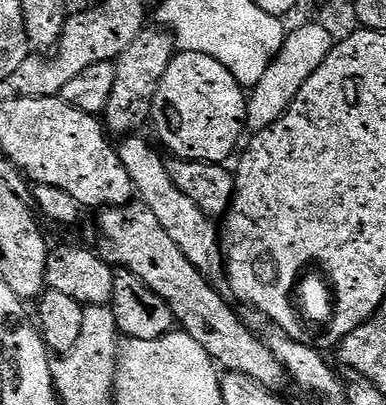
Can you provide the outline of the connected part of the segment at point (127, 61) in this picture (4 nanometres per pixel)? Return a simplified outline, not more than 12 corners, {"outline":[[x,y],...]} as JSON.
{"outline":[[147,29],[113,64],[105,122],[151,122],[174,36]]}

